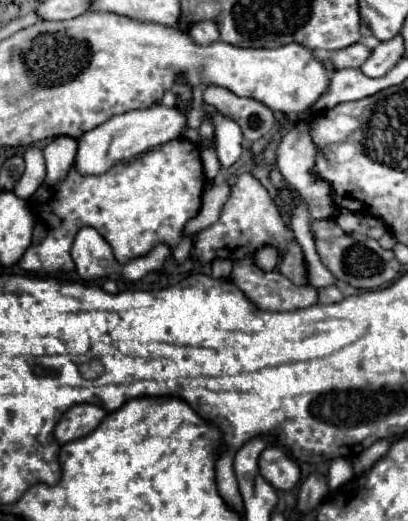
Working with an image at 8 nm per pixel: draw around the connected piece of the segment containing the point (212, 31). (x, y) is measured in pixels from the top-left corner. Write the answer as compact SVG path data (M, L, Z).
M208 19L208 21L200 21L196 25L192 25L190 29L190 35L192 39L198 43L198 45L208 45L208 43L214 43L220 39L220 33L218 33L218 25L214 19Z

